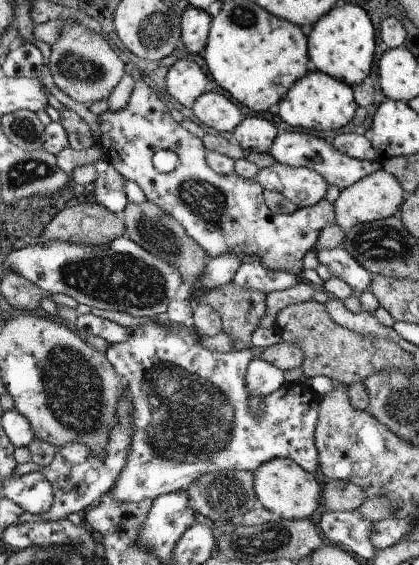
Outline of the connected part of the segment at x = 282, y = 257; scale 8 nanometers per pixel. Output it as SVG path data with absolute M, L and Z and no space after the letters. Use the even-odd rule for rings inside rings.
M145 80L135 81L133 92L125 108L117 112L107 110L98 116L102 132L99 145L103 148L107 161L126 180L136 182L145 192L147 201L157 205L165 214L173 216L185 228L187 234L201 246L208 258L217 258L225 254L235 254L243 258L256 255L269 270L289 270L295 276L304 272L303 256L308 250L317 246L323 228L327 228L329 224L335 225L334 204L323 198L317 204L298 208L291 214L271 212L264 199L264 188L256 180L241 178L237 173L221 176L209 168L203 141L181 127L172 118L169 108ZM158 149L172 149L177 154L178 162L173 171L161 173L153 166L153 154Z

